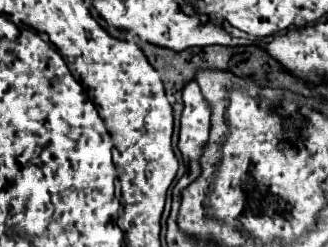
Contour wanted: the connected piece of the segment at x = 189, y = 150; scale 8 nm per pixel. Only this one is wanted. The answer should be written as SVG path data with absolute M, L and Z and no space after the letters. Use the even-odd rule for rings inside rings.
M192 81L184 87L182 97L184 97L184 111L182 111L182 121L180 121L178 149L182 151L182 157L188 165L188 173L176 185L178 197L186 185L190 185L194 179L200 177L200 171L202 171L200 157L202 157L202 151L208 143L210 115L212 115L210 105L204 99L196 81Z

